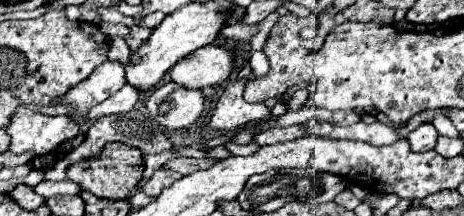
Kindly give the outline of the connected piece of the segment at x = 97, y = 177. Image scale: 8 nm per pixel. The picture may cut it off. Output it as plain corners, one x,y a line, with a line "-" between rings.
107,143
97,159
83,159
67,169
67,177
75,181
83,191
93,193
97,197
107,197
107,199
129,199
145,171
143,155
141,151
121,145
121,143

